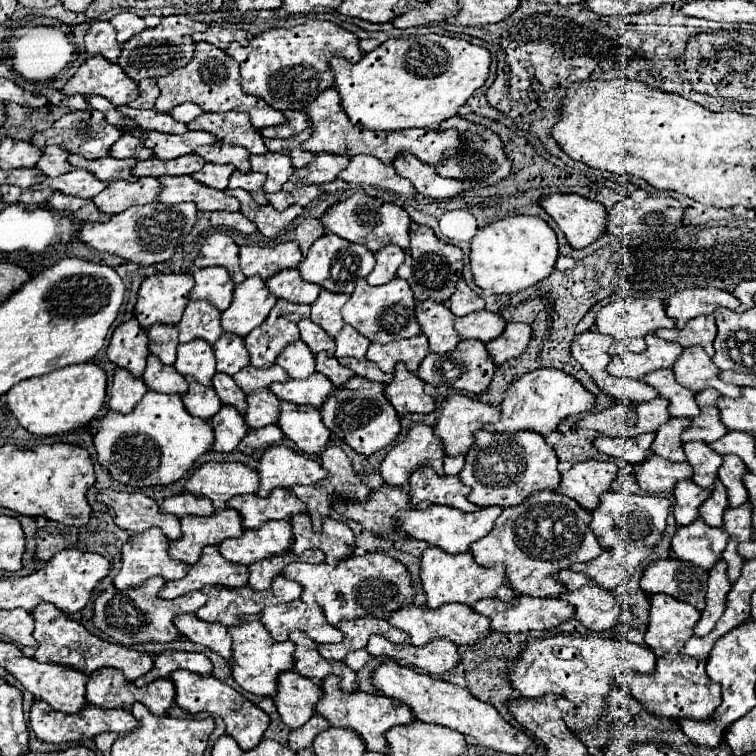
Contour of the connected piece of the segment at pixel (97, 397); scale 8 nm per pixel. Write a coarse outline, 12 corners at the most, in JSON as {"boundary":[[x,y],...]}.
{"boundary":[[87,362],[21,380],[5,396],[27,432],[89,424],[105,372]]}

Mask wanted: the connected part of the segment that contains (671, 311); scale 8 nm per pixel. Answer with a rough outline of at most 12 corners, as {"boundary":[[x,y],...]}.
{"boundary":[[691,288],[671,296],[665,312],[677,328],[739,302],[727,290]]}

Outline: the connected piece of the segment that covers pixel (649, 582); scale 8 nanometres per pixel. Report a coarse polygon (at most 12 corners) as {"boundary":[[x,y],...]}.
{"boundary":[[667,558],[641,578],[645,594],[669,594],[705,610],[707,572]]}

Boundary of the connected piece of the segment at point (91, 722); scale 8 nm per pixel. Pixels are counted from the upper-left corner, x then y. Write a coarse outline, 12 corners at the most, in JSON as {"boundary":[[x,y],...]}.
{"boundary":[[35,700],[29,722],[51,744],[123,734],[139,724],[129,710],[87,704],[79,714]]}

